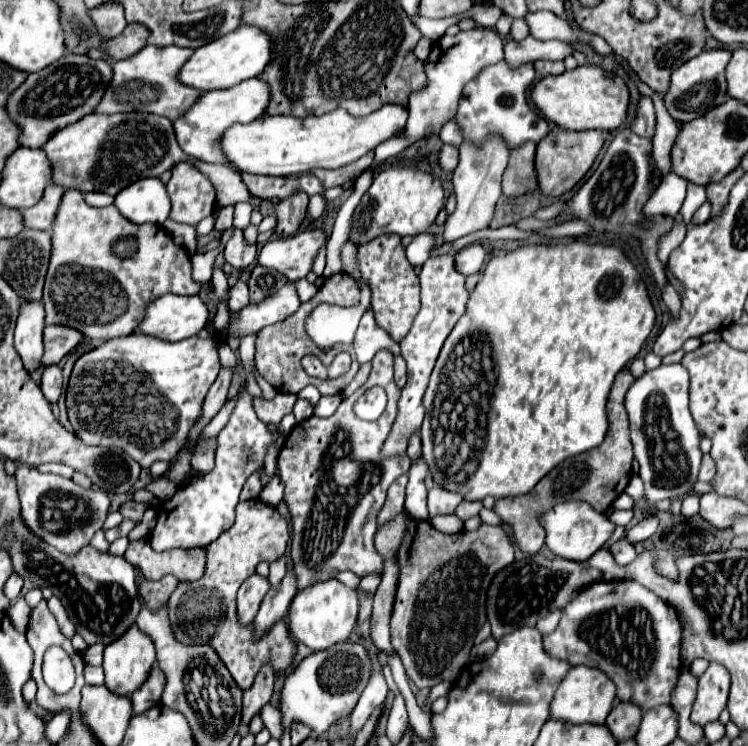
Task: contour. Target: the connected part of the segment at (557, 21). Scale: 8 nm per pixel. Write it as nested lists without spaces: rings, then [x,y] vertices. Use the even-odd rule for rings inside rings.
[[[538,11],[538,13],[528,13],[524,19],[530,27],[530,35],[536,39],[562,39],[566,43],[588,43],[600,55],[612,55],[610,45],[602,37],[580,29],[570,29],[566,19],[556,17],[554,13]]]

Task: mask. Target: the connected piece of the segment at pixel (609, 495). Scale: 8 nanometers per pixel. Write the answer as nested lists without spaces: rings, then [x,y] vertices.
[[[624,367],[616,375],[616,381],[612,385],[608,405],[606,405],[610,429],[598,447],[590,449],[588,453],[564,459],[544,479],[540,479],[540,483],[530,493],[526,493],[522,497],[504,497],[504,499],[496,501],[494,511],[502,517],[504,523],[512,525],[516,541],[524,553],[534,555],[544,545],[546,533],[544,533],[544,527],[540,525],[540,517],[548,509],[552,509],[552,505],[580,499],[580,501],[590,503],[596,511],[604,513],[612,505],[612,501],[620,493],[624,493],[624,489],[632,477],[632,457],[634,457],[632,441],[630,441],[630,433],[628,433],[628,413],[624,409],[624,397],[634,381],[636,379],[632,377],[632,373],[628,373],[628,367]]]

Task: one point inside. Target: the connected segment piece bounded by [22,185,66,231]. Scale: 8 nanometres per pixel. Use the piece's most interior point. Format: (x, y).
(40, 216)

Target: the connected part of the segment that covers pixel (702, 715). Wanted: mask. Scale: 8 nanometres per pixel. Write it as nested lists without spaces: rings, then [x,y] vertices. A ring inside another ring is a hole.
[[[710,663],[710,667],[698,679],[698,697],[692,709],[692,721],[700,727],[716,721],[720,713],[726,709],[730,689],[730,675],[728,671],[718,665]]]

